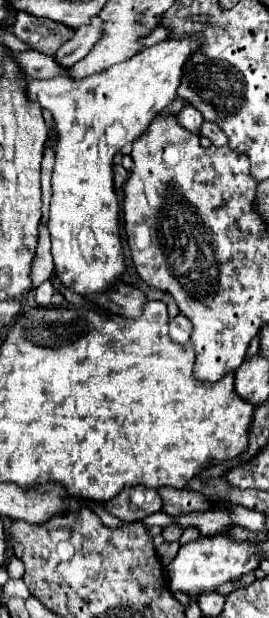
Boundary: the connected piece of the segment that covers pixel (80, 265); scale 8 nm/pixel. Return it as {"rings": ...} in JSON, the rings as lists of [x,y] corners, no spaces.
{"rings":[[[182,37],[182,39],[164,39],[152,47],[142,49],[132,59],[112,65],[110,69],[90,75],[86,79],[72,77],[52,77],[52,79],[34,79],[24,75],[26,95],[36,101],[42,109],[48,109],[54,115],[54,123],[58,129],[58,149],[56,163],[52,173],[52,201],[50,201],[50,221],[48,231],[52,237],[52,255],[56,265],[56,275],[62,283],[84,295],[84,293],[100,293],[108,291],[114,281],[124,271],[124,257],[120,245],[118,231],[118,199],[112,185],[112,159],[114,155],[130,141],[140,137],[150,121],[176,99],[176,89],[180,85],[182,67],[194,51],[202,47],[198,37]]]}

